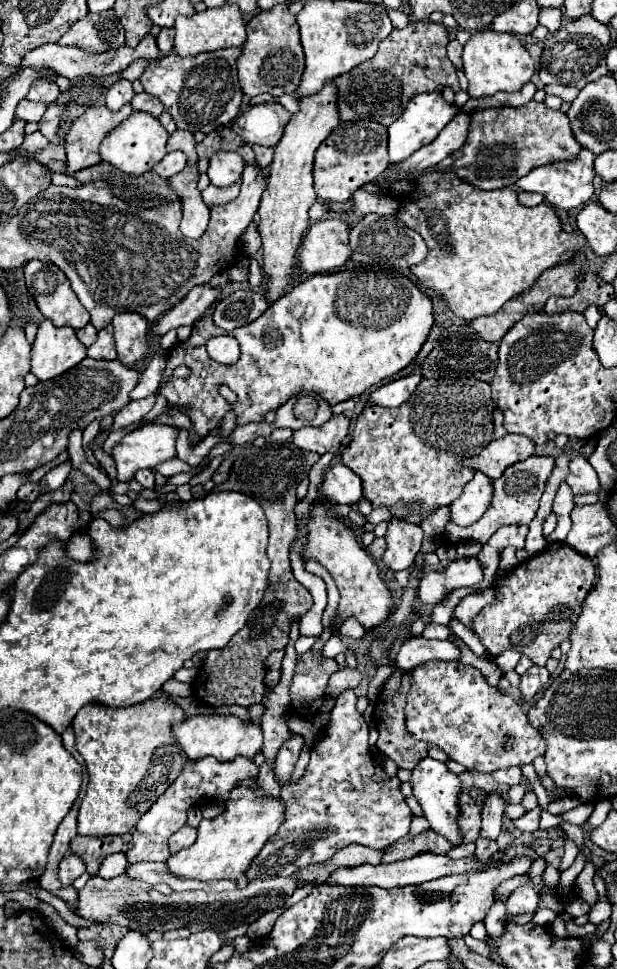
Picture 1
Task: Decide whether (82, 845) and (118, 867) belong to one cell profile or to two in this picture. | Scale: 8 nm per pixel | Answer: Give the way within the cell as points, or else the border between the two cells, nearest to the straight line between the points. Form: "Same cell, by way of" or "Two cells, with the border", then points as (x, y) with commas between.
Two cells, with the border (96, 875), (96, 872), (98, 871), (100, 864), (104, 861), (104, 858), (106, 858), (106, 856), (109, 856), (113, 853), (123, 852)

